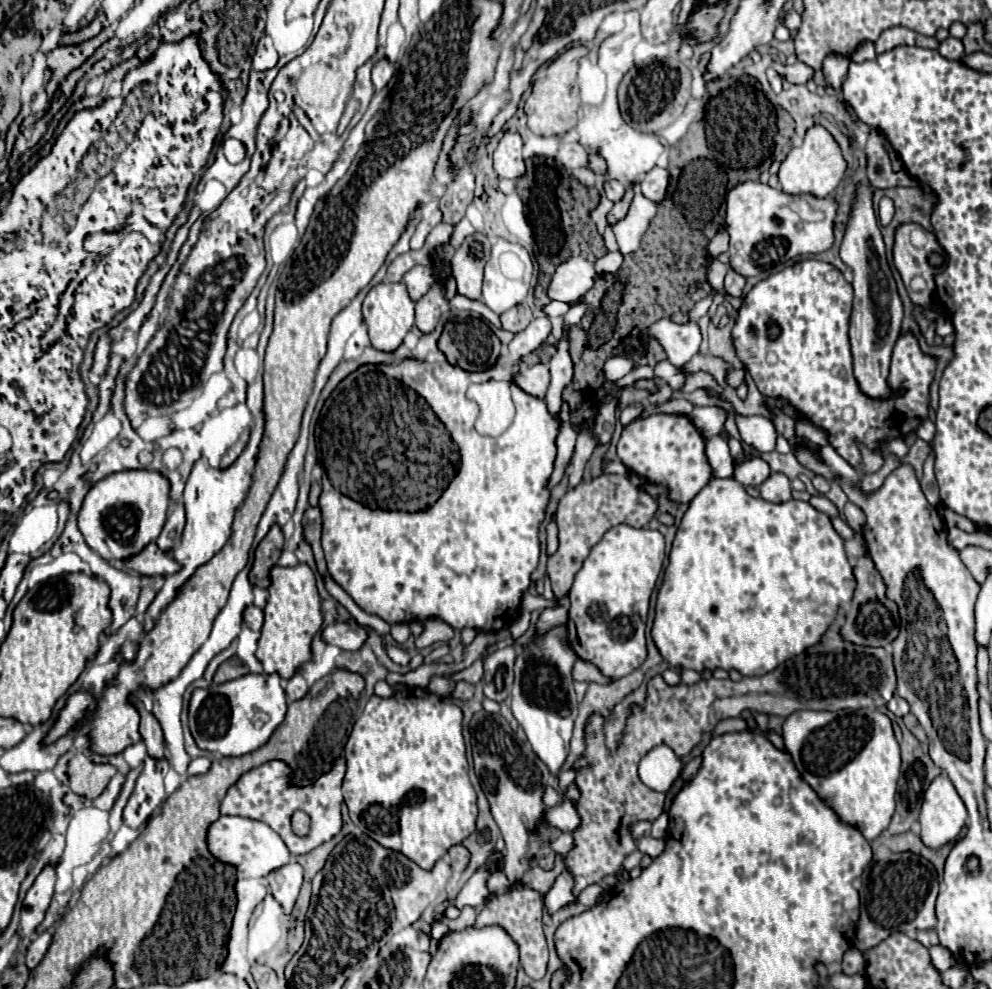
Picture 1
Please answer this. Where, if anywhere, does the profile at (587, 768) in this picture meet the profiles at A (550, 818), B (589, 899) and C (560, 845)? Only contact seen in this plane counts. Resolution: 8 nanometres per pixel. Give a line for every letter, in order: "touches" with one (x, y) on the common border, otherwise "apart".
A: touches (576, 815)
B: touches (587, 886)
C: touches (571, 847)

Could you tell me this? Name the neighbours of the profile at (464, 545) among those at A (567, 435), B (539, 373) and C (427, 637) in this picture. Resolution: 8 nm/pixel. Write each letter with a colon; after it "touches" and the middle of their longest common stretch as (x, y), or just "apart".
A: touches (556, 455)
B: touches (525, 390)
C: touches (440, 619)

